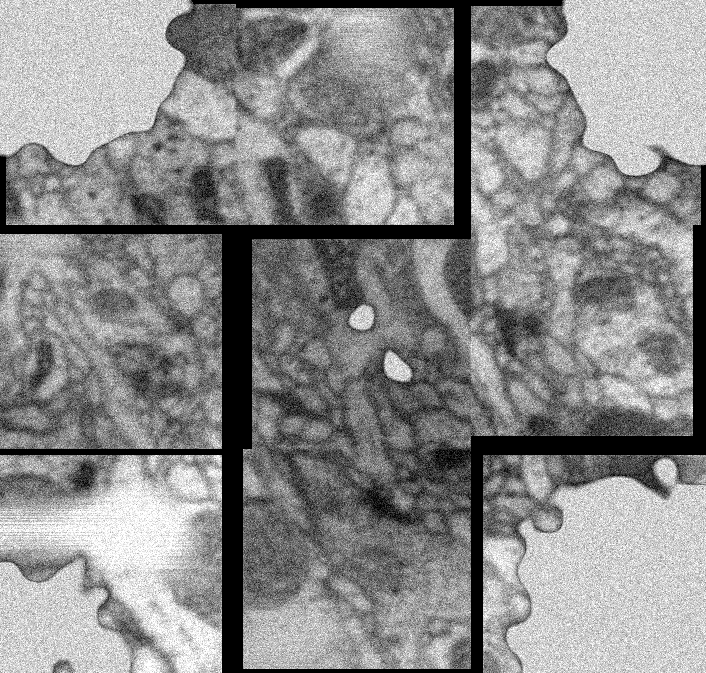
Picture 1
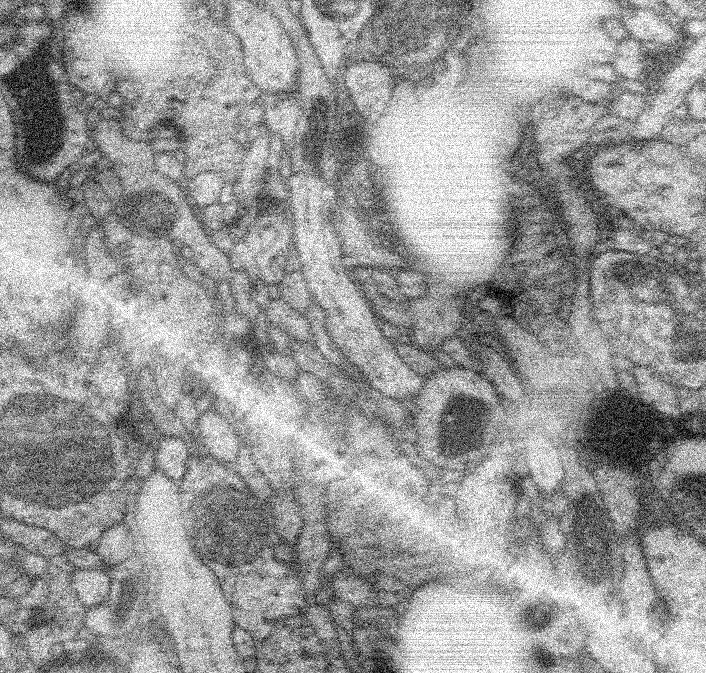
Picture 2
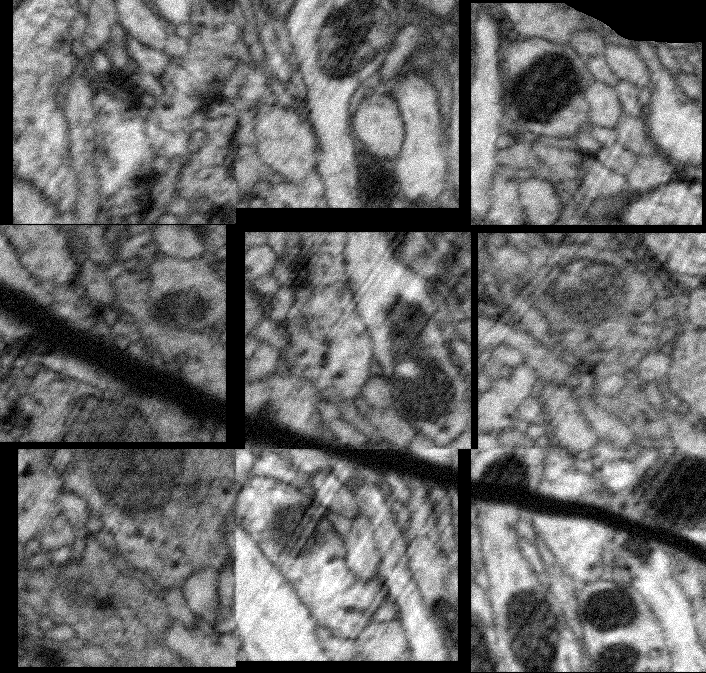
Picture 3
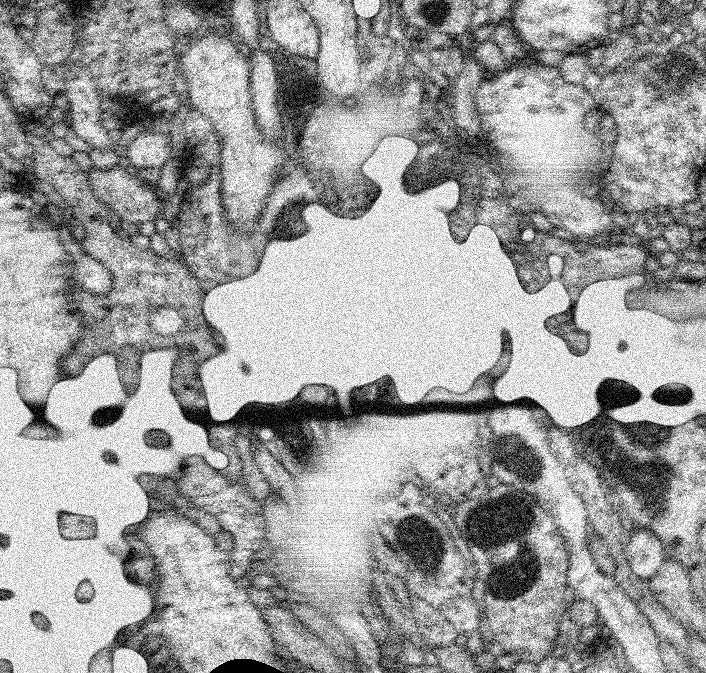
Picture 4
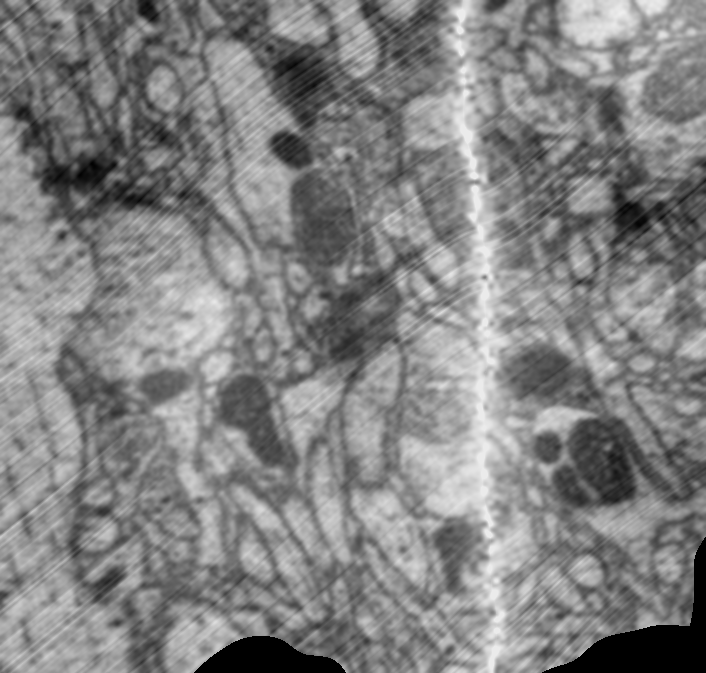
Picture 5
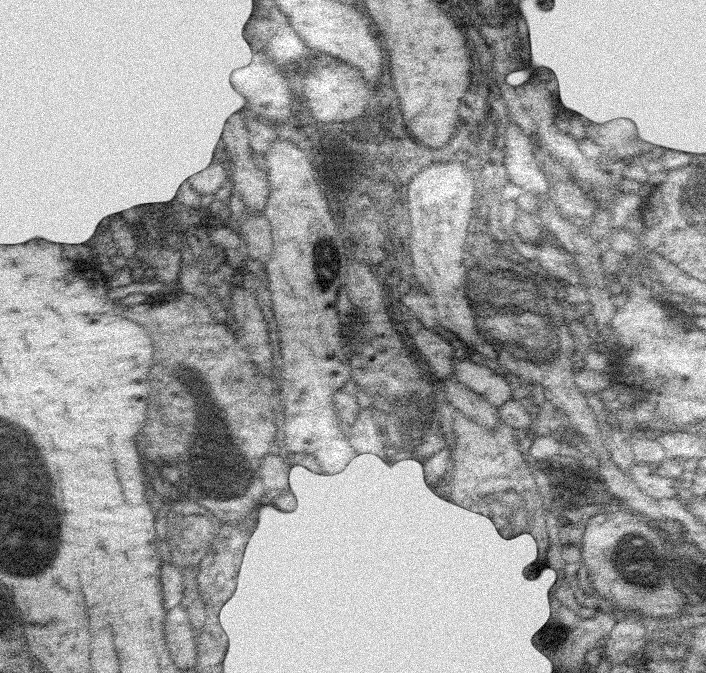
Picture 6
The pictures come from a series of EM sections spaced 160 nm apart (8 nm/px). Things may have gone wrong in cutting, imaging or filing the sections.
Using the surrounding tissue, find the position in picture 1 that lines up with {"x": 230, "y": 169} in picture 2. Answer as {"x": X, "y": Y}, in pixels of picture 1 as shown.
{"x": 193, "y": 253}

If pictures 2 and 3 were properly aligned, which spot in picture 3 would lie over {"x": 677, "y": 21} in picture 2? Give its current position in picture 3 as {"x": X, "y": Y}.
{"x": 682, "y": 76}

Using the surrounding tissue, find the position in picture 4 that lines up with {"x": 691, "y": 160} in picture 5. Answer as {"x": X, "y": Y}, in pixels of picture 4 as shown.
{"x": 679, "y": 174}

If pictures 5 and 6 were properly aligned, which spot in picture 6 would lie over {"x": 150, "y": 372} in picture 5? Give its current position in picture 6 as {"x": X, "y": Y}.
{"x": 208, "y": 465}

